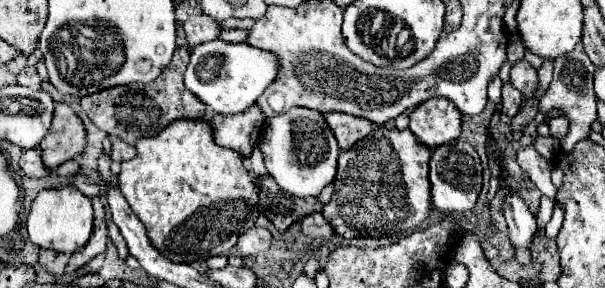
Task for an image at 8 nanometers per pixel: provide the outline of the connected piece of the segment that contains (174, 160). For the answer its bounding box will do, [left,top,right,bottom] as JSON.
[119,120,259,264]

